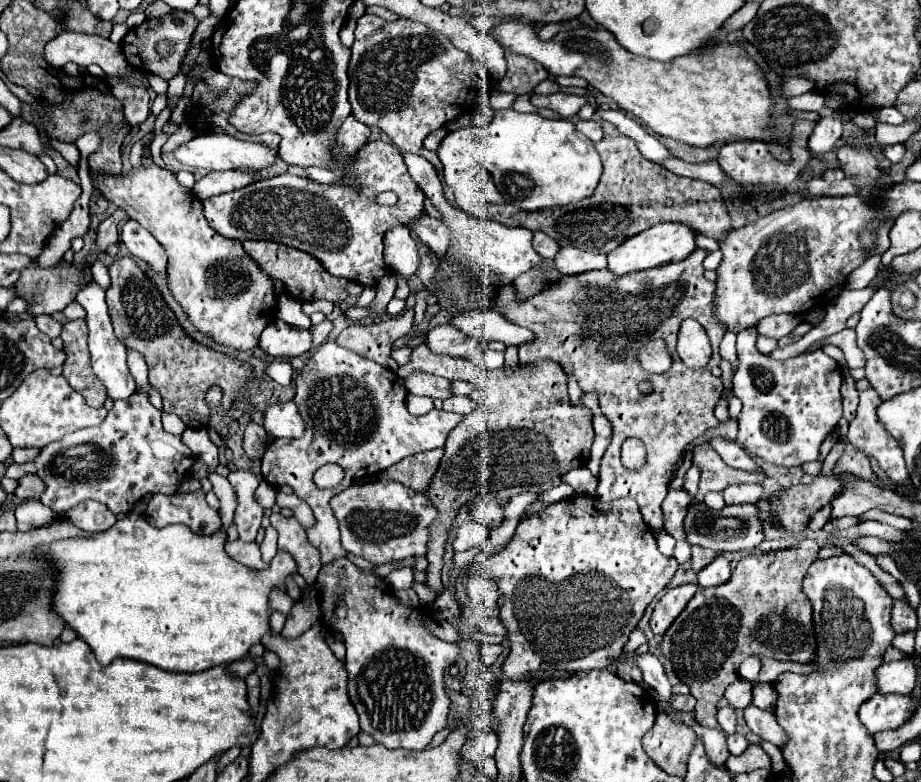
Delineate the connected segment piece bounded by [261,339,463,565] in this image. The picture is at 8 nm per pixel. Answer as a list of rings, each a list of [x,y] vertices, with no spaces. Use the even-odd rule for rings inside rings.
[[[333,339],[323,343],[309,357],[295,379],[297,393],[293,401],[307,423],[307,430],[301,439],[271,441],[263,455],[261,473],[273,487],[289,485],[295,495],[313,509],[317,523],[307,529],[307,537],[309,543],[321,551],[323,565],[347,555],[339,541],[339,527],[329,499],[347,489],[355,479],[385,471],[409,455],[443,447],[447,435],[463,419],[463,415],[443,409],[431,409],[421,417],[411,415],[405,407],[403,383],[405,381],[389,369],[339,347]],[[325,463],[337,463],[345,471],[341,485],[335,489],[319,489],[313,483],[313,473]]]

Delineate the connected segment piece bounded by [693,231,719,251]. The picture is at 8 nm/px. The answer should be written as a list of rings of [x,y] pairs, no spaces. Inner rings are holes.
[[[693,231],[693,233],[695,233],[695,245],[697,247],[701,247],[705,251],[717,251],[719,249],[719,245],[717,245],[715,239],[709,239],[705,235],[699,235],[699,231]]]

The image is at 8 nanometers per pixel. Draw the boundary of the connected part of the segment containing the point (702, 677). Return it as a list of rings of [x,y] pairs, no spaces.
[[[807,541],[797,549],[771,551],[763,555],[751,555],[739,561],[729,583],[721,587],[703,589],[699,587],[693,599],[687,603],[683,613],[675,619],[673,627],[663,637],[661,651],[673,663],[675,673],[683,683],[689,683],[691,695],[697,699],[695,717],[703,727],[719,727],[717,723],[717,701],[723,697],[729,681],[737,679],[737,669],[743,659],[753,655],[765,655],[779,661],[813,663],[817,661],[817,635],[813,625],[811,601],[801,591],[803,577],[809,565],[817,559],[821,545],[817,541]]]

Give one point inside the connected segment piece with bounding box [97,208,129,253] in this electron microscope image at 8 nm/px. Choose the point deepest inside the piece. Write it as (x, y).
(107, 234)

